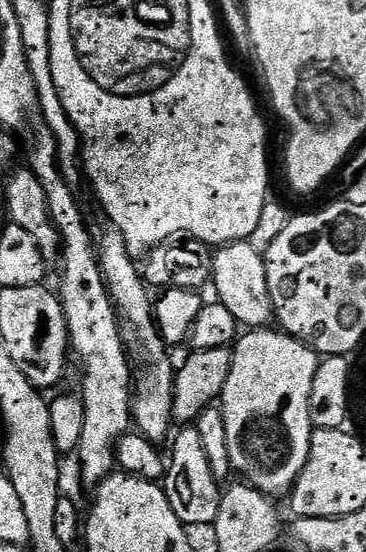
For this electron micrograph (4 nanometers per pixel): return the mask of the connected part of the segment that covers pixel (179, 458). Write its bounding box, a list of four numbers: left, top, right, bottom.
[163,427,222,527]

